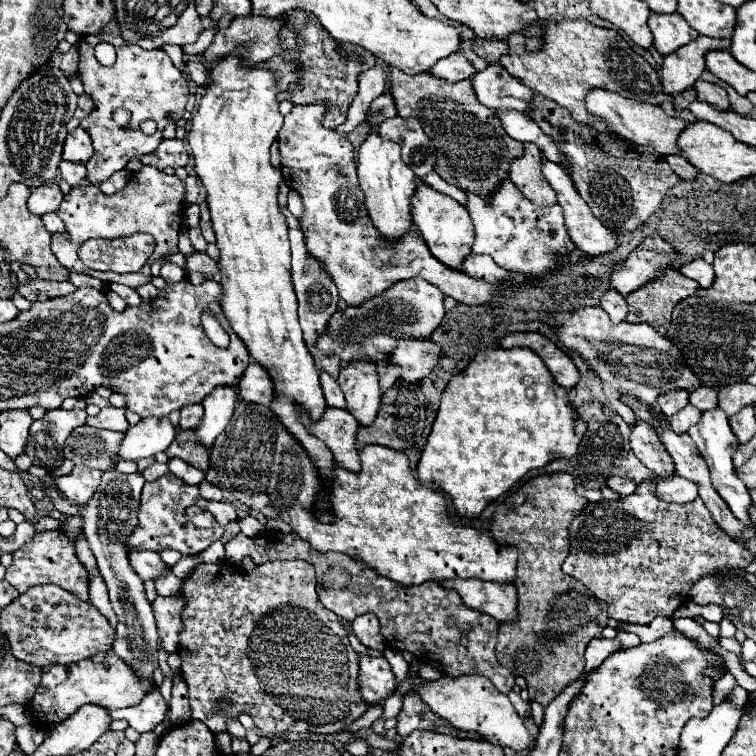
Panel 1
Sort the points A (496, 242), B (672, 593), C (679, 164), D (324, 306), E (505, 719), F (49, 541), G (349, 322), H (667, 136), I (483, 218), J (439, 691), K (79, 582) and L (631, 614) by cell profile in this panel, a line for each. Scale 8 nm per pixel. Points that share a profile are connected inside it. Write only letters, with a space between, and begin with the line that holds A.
A I
B L
C
D
E J
F K
G
H

